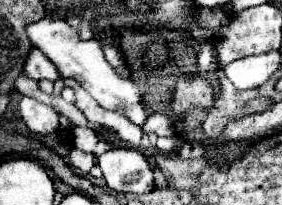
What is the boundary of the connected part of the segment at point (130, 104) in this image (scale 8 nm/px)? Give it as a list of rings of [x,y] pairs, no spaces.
[[[43,17],[41,21],[27,25],[27,35],[29,35],[31,43],[37,49],[41,49],[57,65],[61,77],[71,77],[79,85],[83,85],[83,89],[103,109],[119,111],[123,117],[127,117],[135,125],[143,125],[147,121],[149,113],[147,113],[147,109],[143,105],[143,91],[141,91],[141,87],[135,81],[121,77],[105,61],[99,41],[95,41],[95,39],[89,39],[89,41],[79,39],[79,29],[77,27],[71,27],[65,19],[53,19],[53,17]]]

